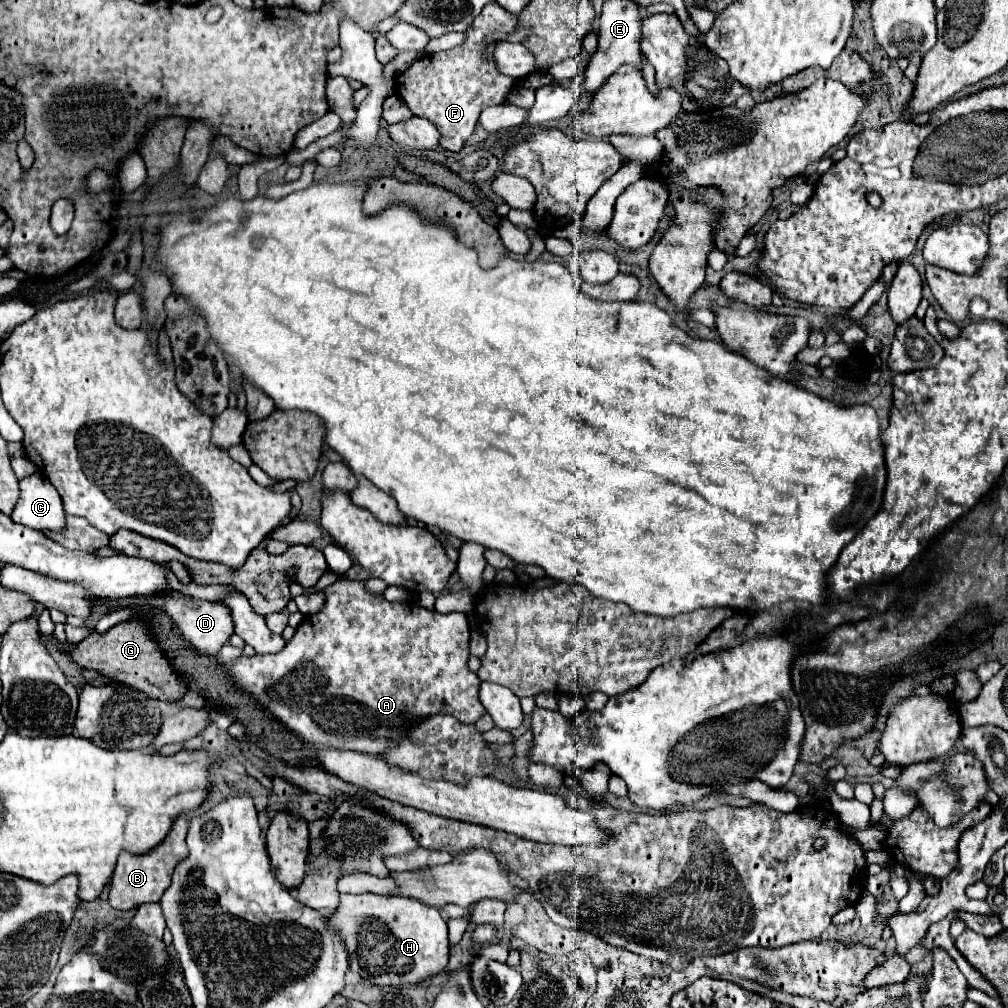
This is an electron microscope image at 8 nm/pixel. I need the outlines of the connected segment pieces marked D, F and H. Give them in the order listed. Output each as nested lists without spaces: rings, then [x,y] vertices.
[[[169,598],[165,602],[165,612],[171,616],[171,620],[181,630],[185,642],[195,646],[201,654],[215,656],[225,642],[229,642],[233,634],[233,618],[229,606],[223,602],[209,602],[209,600],[187,600],[187,598]]]
[[[489,2],[481,16],[473,20],[473,24],[465,30],[465,42],[461,46],[455,46],[447,52],[439,54],[427,54],[421,56],[413,66],[409,66],[399,78],[397,78],[397,94],[407,104],[407,108],[413,112],[413,116],[427,118],[433,122],[441,134],[441,148],[449,152],[459,152],[465,144],[465,140],[473,134],[475,122],[479,114],[487,106],[501,104],[509,90],[513,88],[513,78],[503,76],[497,72],[495,60],[483,60],[481,54],[485,50],[485,36],[487,32],[499,30],[499,32],[513,32],[517,26],[517,16],[501,8],[497,2]]]
[[[341,894],[341,904],[329,916],[329,922],[347,946],[351,972],[357,972],[375,986],[415,984],[443,972],[449,962],[447,922],[437,908],[419,900],[379,894]]]

